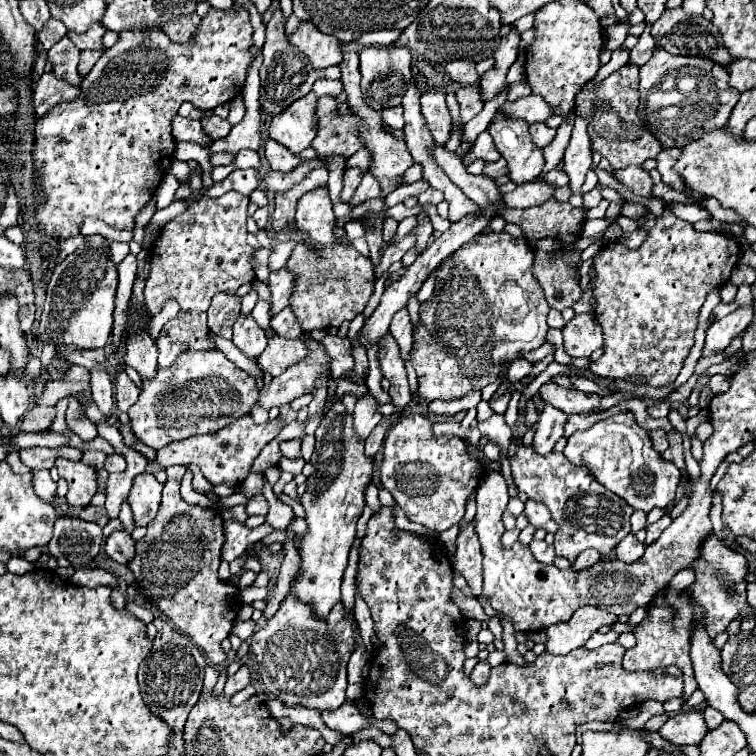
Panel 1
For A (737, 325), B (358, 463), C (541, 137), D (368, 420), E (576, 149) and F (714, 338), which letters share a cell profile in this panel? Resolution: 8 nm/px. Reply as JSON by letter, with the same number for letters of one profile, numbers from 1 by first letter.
{"A":1,"B":2,"C":3,"D":4,"E":5,"F":1}

